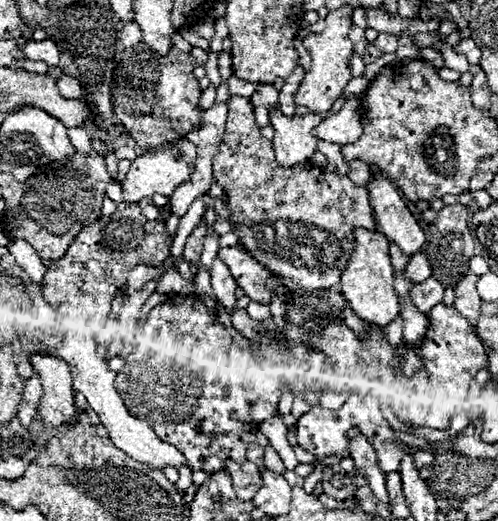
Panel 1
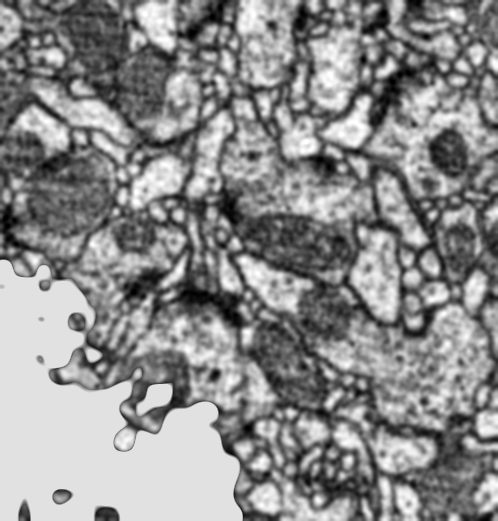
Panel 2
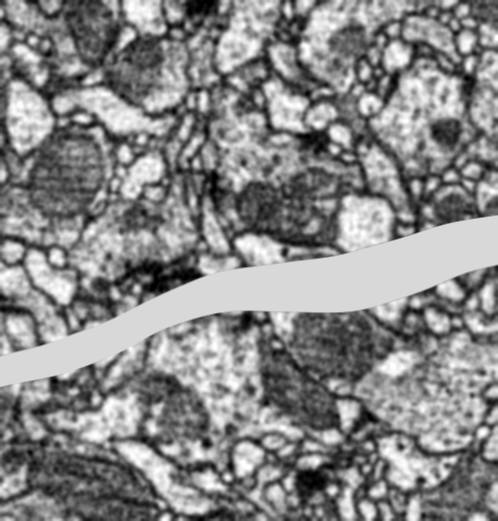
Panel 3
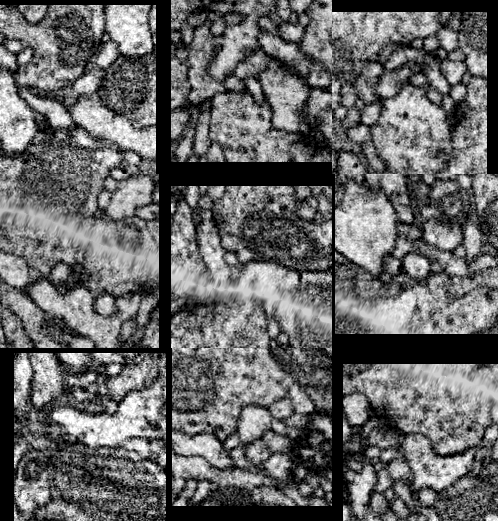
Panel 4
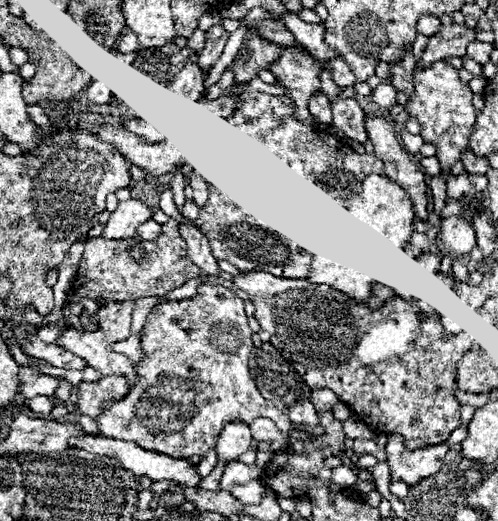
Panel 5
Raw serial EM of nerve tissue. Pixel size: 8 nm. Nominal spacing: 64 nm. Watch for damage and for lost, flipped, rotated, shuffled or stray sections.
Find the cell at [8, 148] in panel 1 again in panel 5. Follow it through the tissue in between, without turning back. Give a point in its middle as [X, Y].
[5, 98]

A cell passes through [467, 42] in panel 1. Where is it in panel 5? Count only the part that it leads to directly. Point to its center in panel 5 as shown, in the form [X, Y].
[480, 51]

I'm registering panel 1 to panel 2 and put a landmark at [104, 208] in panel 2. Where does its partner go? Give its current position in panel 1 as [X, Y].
[95, 206]

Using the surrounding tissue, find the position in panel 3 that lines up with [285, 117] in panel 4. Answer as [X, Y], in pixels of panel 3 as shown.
[283, 118]

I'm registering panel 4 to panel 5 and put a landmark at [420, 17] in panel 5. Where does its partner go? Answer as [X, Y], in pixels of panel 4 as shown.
[390, 40]

